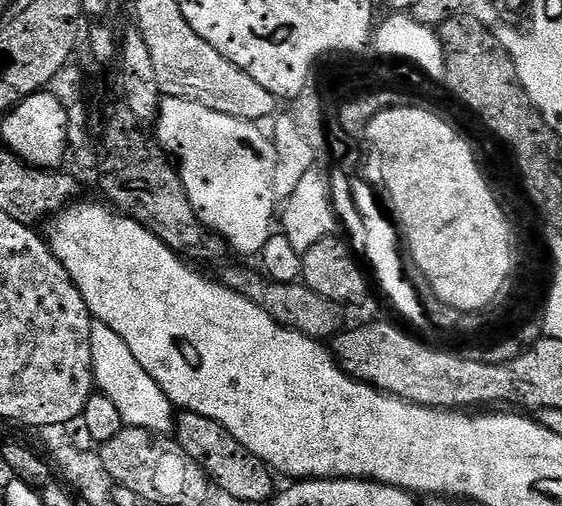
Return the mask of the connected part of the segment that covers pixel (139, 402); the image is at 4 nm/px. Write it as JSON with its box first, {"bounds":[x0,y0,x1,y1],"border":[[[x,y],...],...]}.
{"bounds":[90,321,176,433],"border":[[[94,321],[90,325],[92,337],[92,369],[97,390],[107,395],[120,409],[123,424],[153,433],[170,433],[176,427],[176,408],[160,385],[132,357],[132,349],[108,325]]]}

